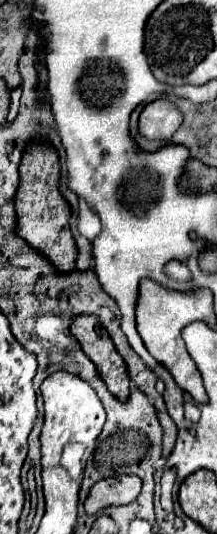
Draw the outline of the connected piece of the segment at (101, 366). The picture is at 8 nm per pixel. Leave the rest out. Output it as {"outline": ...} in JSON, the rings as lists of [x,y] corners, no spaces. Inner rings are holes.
{"outline":[[[77,315],[77,319],[71,321],[71,335],[79,341],[83,353],[95,363],[99,377],[105,381],[107,389],[125,401],[131,393],[127,365],[115,351],[115,345],[99,319],[95,315]]]}

